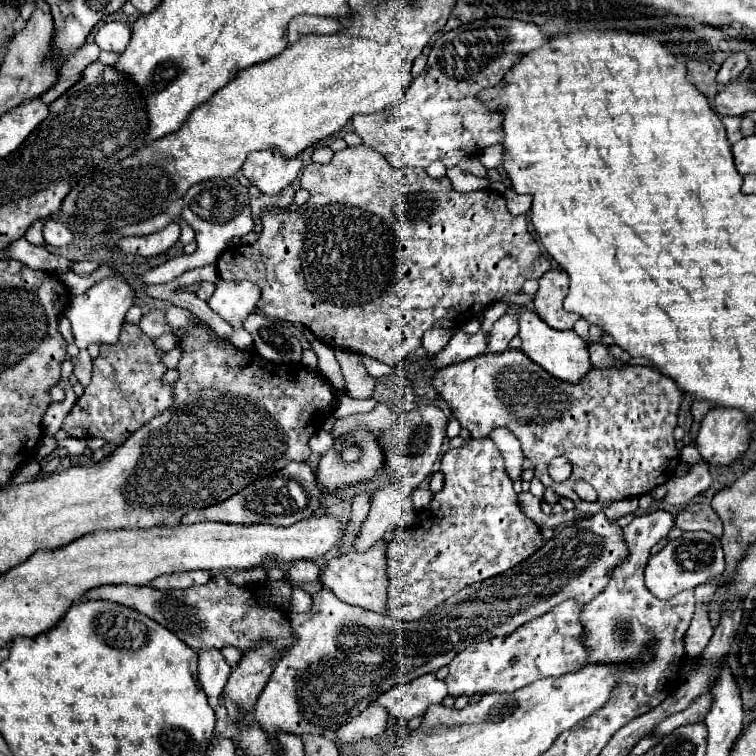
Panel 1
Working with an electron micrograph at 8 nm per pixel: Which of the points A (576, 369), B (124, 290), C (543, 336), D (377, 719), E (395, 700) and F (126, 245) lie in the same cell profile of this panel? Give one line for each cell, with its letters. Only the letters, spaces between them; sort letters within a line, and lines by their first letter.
A C
B
D
E
F

